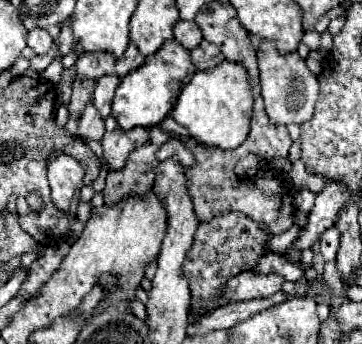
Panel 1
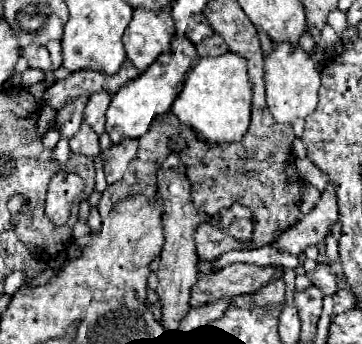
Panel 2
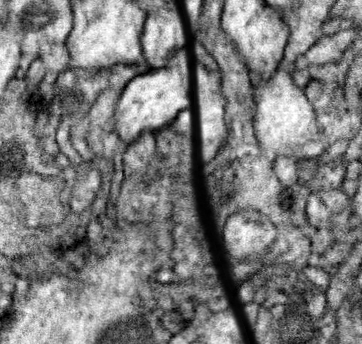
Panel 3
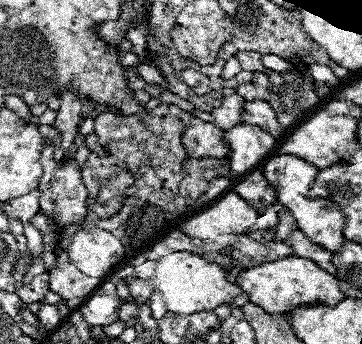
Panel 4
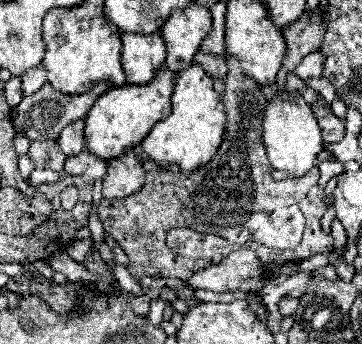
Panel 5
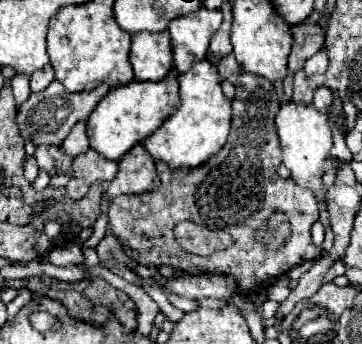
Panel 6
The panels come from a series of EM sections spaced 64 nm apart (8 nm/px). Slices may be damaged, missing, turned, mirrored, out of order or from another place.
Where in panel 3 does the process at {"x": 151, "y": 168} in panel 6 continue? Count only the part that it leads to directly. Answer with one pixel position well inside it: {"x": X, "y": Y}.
{"x": 140, "y": 160}

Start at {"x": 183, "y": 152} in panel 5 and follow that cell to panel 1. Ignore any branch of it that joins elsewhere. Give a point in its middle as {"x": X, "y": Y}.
{"x": 216, "y": 107}

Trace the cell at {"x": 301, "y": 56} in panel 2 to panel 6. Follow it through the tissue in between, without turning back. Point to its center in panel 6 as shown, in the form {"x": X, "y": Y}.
{"x": 305, "y": 137}

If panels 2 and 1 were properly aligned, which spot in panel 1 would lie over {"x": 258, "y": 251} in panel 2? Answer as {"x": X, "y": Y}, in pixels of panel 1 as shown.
{"x": 254, "y": 261}

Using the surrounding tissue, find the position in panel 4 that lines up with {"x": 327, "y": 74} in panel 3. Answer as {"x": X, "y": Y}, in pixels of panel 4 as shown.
{"x": 222, "y": 338}

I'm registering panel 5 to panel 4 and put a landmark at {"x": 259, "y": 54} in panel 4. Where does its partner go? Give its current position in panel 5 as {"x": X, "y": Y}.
{"x": 20, "y": 151}

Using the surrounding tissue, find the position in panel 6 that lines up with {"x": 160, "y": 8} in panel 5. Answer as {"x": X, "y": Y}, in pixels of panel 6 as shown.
{"x": 169, "y": 2}

